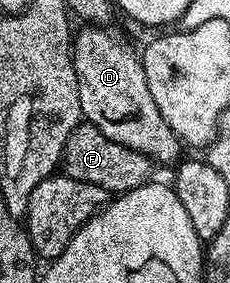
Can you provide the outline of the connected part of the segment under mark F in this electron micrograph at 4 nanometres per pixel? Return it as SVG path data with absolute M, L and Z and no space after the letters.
M81 122L73 134L69 134L69 142L65 142L61 172L77 182L89 182L109 194L118 194L148 183L152 179L151 168L153 162L145 154L129 150L129 146L121 146L121 142L113 142L105 138L97 126Z

